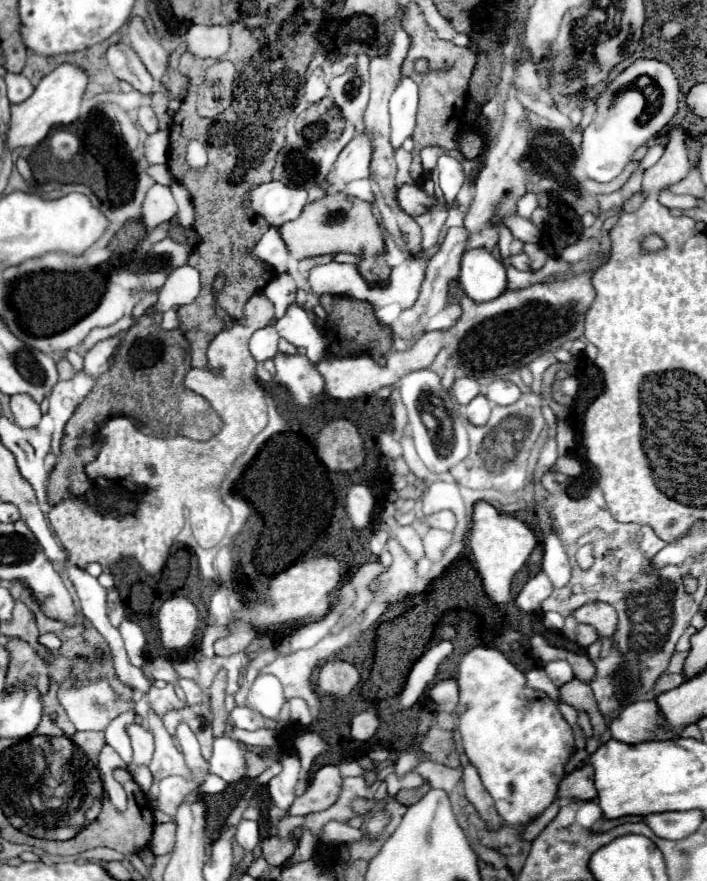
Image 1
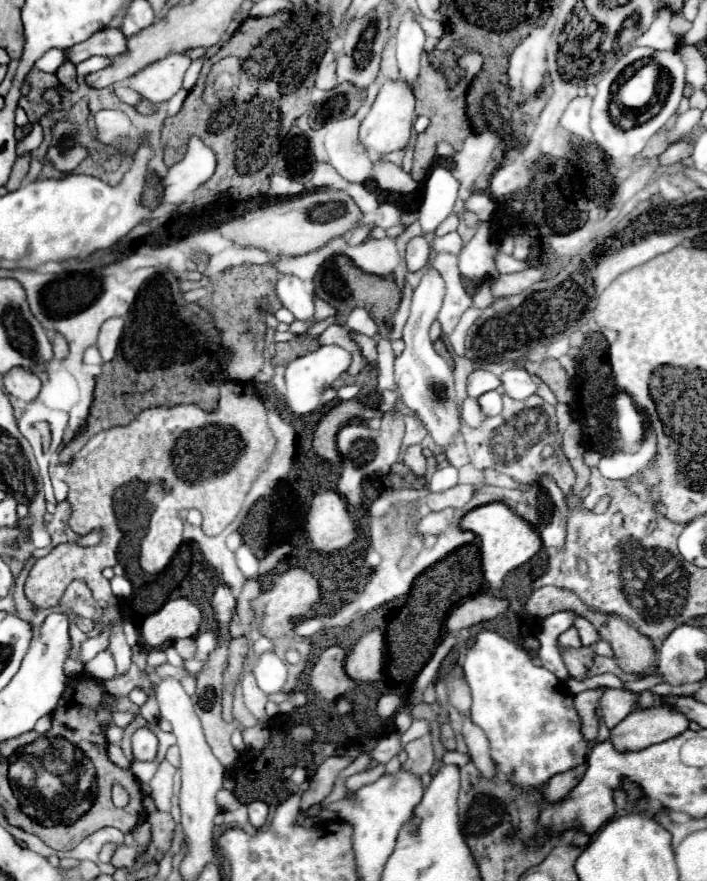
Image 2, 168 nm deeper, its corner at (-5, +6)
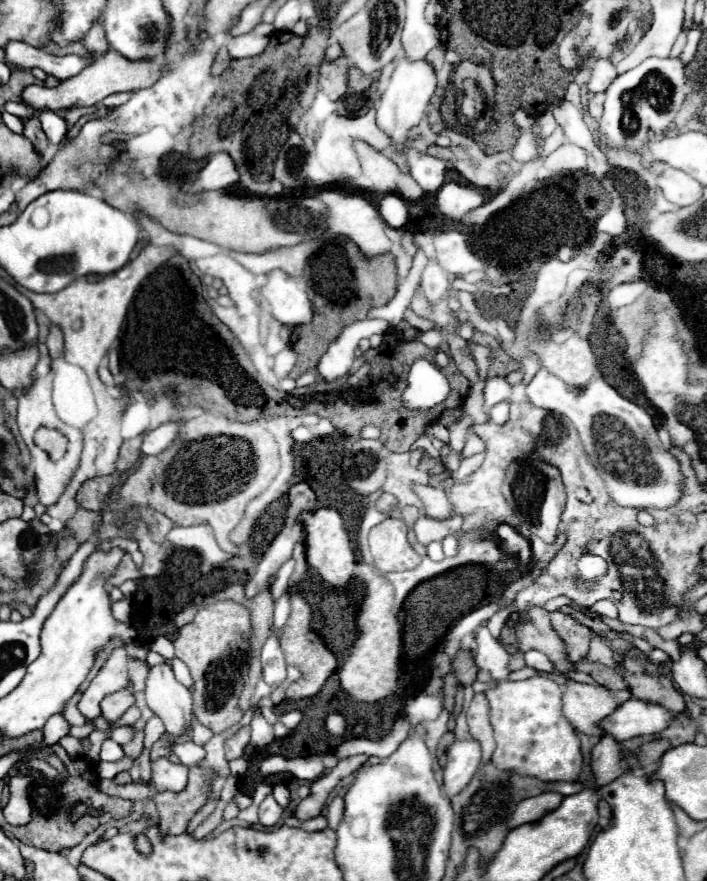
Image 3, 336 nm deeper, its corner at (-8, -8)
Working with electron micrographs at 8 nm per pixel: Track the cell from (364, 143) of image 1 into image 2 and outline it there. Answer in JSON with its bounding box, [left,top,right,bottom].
[359,81,415,159]

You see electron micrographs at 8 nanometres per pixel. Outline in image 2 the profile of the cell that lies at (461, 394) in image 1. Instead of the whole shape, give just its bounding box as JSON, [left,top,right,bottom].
[467,369,501,399]

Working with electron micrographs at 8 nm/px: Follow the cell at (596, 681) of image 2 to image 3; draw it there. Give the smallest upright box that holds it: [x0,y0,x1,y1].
[598,699,674,741]

